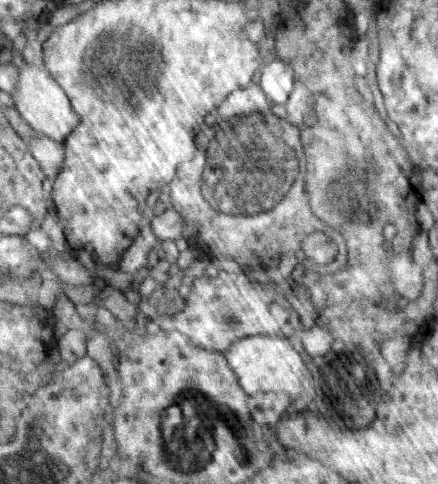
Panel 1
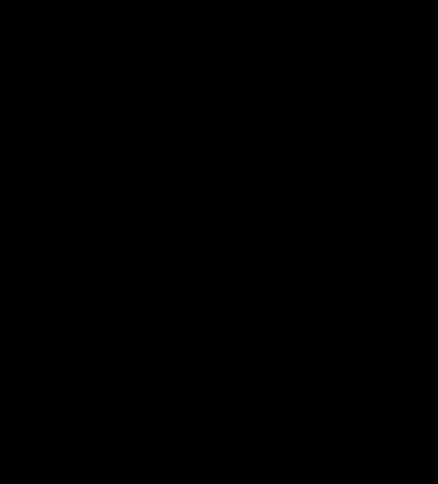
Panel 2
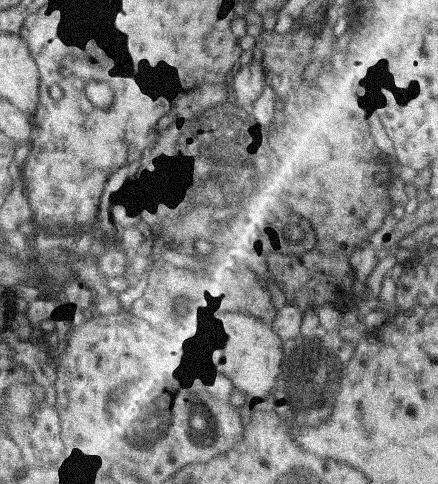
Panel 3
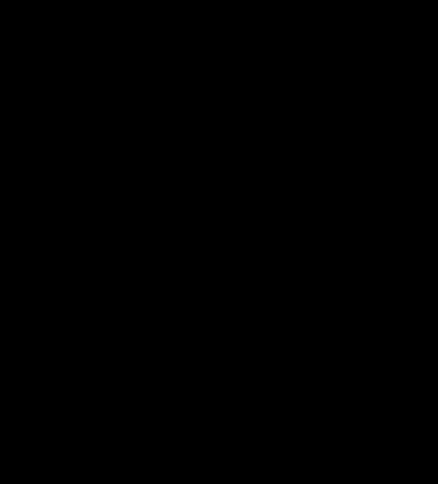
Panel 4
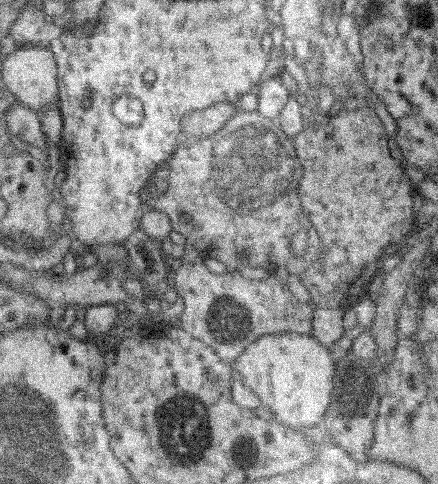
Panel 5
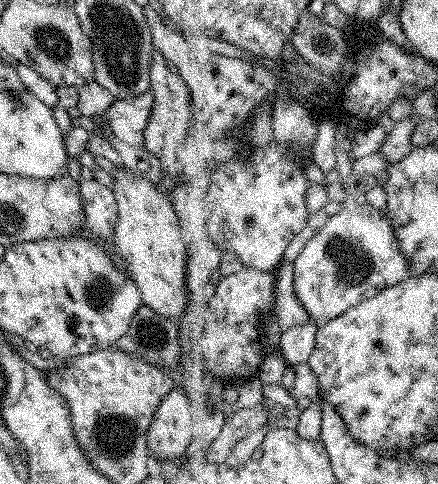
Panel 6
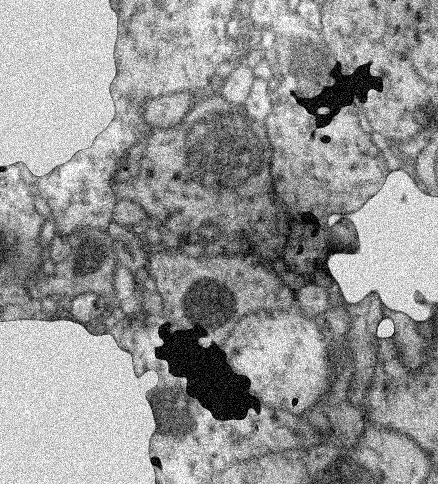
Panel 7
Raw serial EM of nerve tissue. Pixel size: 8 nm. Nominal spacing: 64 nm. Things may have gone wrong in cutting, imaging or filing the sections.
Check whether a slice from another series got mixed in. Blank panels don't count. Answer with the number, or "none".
6

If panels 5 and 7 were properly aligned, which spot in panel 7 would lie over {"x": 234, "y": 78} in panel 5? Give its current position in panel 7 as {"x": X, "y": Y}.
{"x": 201, "y": 62}

